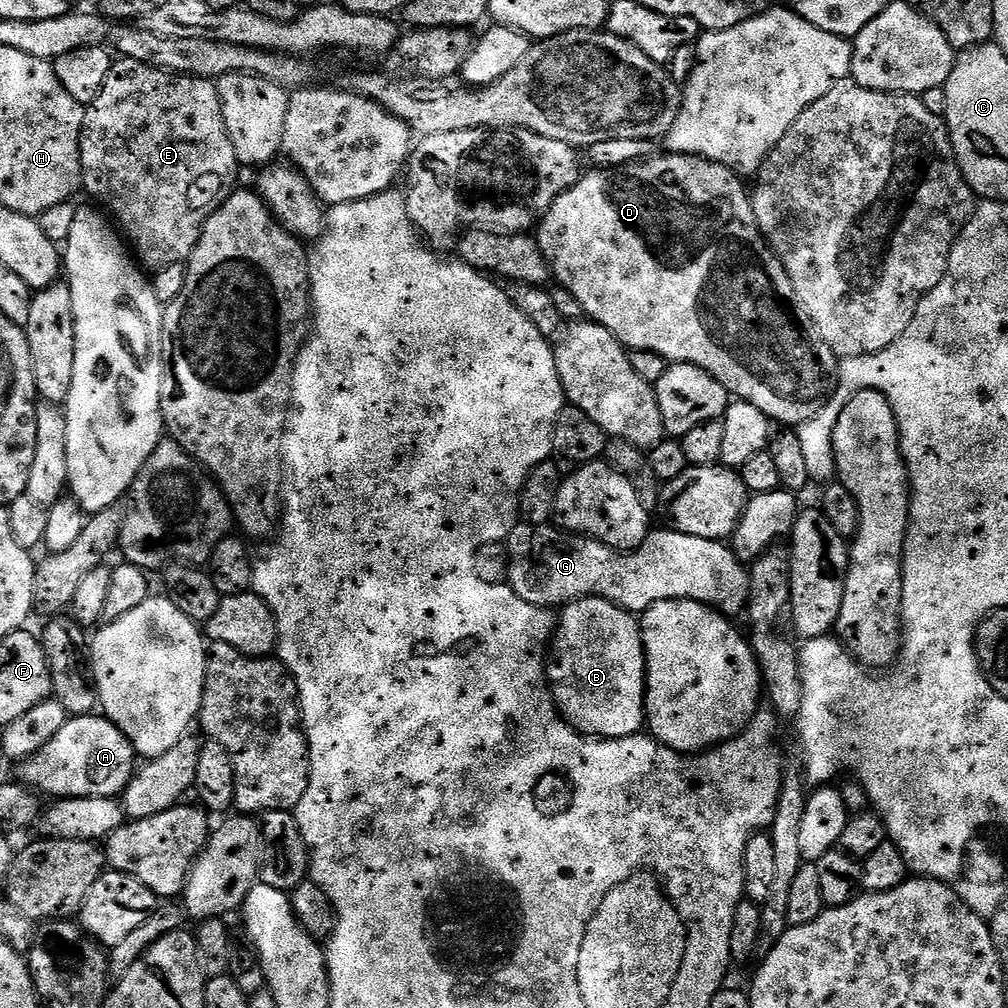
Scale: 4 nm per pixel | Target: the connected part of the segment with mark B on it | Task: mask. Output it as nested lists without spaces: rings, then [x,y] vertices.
[[[587,596],[563,605],[552,633],[552,643],[548,645],[546,671],[556,709],[577,732],[602,740],[617,740],[635,736],[645,727],[644,643],[639,619],[625,608],[597,596]]]

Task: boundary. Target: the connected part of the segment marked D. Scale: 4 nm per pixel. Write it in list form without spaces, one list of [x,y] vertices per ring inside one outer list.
[[[653,154],[642,160],[634,160],[631,164],[619,164],[617,168],[593,167],[593,172],[585,171],[580,181],[563,192],[552,203],[550,210],[544,212],[534,235],[555,283],[570,290],[570,294],[582,302],[585,317],[606,326],[606,330],[613,332],[625,348],[654,350],[654,354],[662,354],[670,362],[693,364],[706,370],[715,380],[722,382],[722,386],[735,399],[758,406],[758,410],[762,410],[777,425],[799,426],[807,420],[813,420],[818,413],[823,412],[836,393],[840,365],[834,350],[822,342],[822,334],[818,334],[818,326],[814,326],[806,306],[802,306],[802,298],[794,294],[794,282],[790,282],[783,262],[773,254],[768,241],[760,233],[749,189],[744,189],[740,181],[743,179],[724,164],[715,164],[713,160],[704,160],[700,156],[663,155]]]

